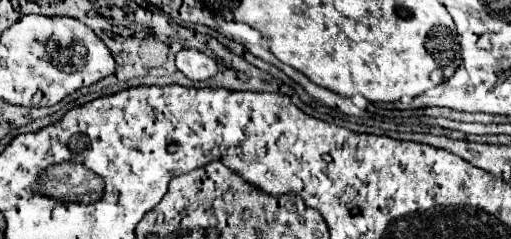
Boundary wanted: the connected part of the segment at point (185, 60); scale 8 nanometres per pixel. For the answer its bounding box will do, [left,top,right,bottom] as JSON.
[176,50,218,80]

